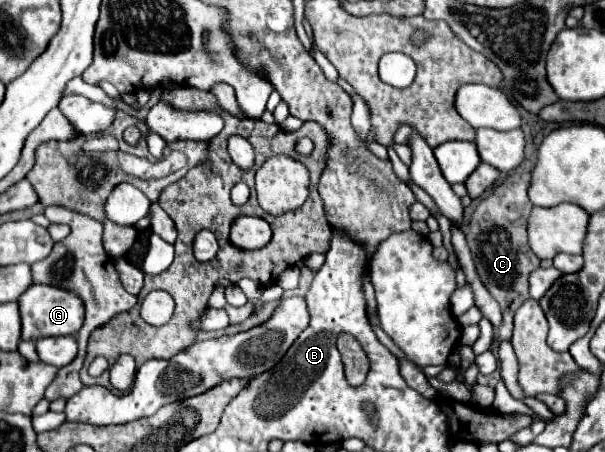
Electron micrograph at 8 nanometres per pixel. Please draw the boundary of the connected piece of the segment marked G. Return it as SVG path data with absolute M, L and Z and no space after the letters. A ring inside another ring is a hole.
M33 284L19 298L19 310L21 310L23 340L37 340L37 338L43 338L43 336L71 336L71 334L77 334L81 324L83 324L83 316L85 316L83 302L77 294L73 294L69 290L63 290L63 288L49 286L49 284Z

